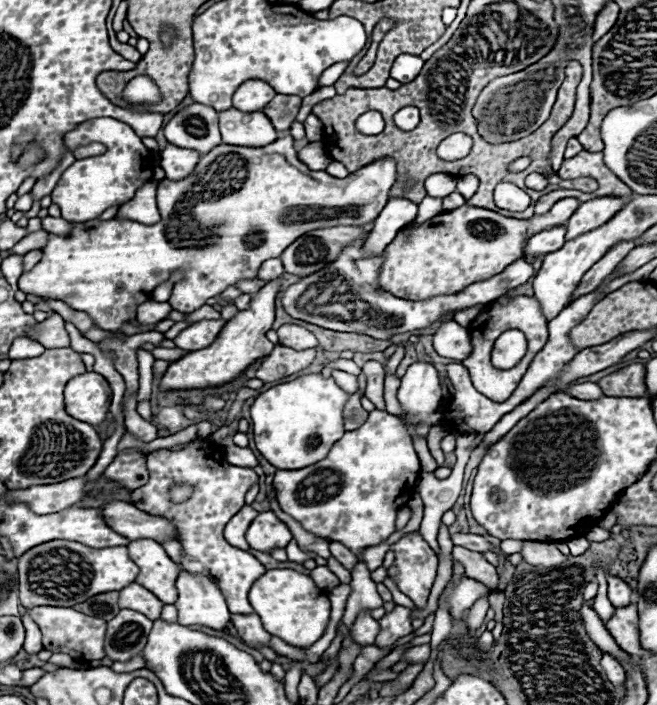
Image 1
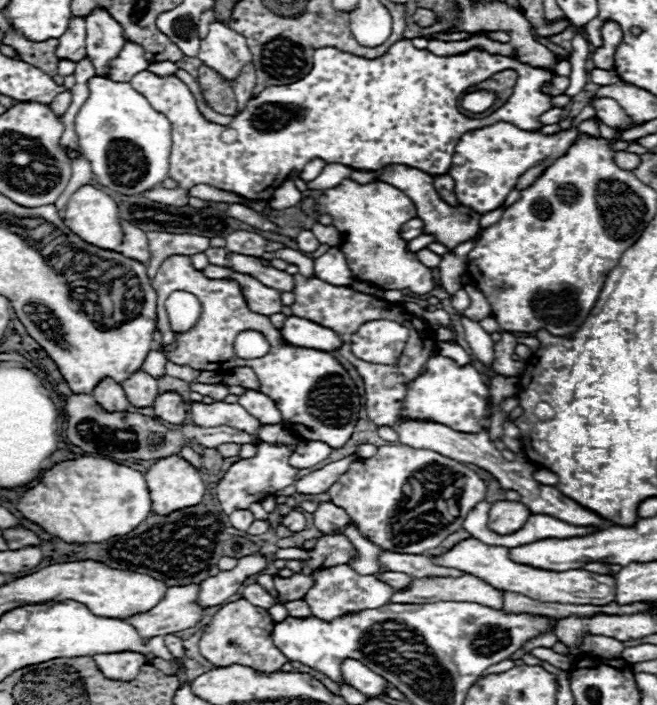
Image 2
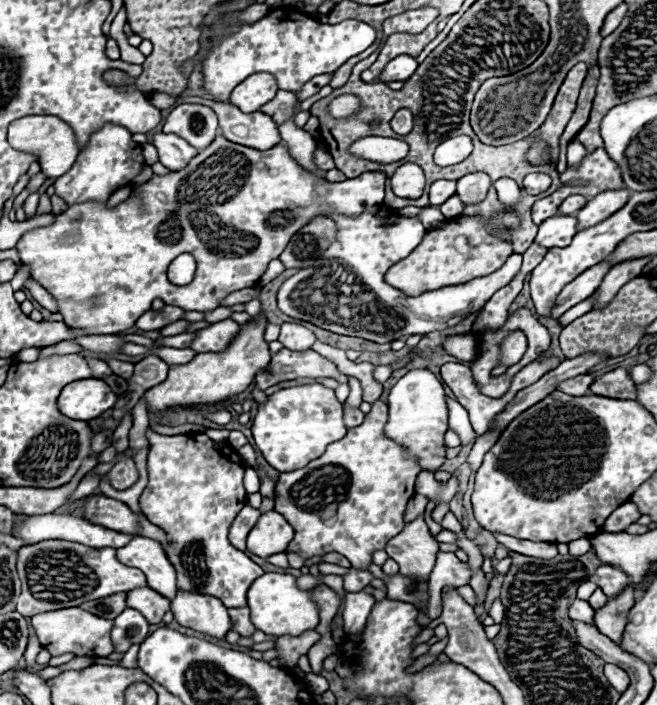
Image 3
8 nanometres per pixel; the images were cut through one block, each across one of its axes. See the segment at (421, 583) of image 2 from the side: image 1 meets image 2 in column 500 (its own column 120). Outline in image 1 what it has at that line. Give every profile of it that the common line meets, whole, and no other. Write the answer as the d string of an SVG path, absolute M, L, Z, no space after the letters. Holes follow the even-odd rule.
M136 582L120 590L118 604L122 608L138 610L138 612L146 614L150 620L158 620L162 614L162 608L164 608L164 602L160 602L154 594L150 594L150 590L146 590L144 586L140 586Z

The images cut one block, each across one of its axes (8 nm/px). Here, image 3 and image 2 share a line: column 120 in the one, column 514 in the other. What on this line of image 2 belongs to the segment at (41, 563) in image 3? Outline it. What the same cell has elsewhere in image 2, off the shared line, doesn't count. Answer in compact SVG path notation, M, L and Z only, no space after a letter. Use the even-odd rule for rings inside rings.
M476 538L462 540L458 546L448 550L442 556L436 556L436 562L442 566L454 566L456 570L468 572L500 590L526 594L528 598L540 602L562 602L562 604L592 604L606 606L616 598L616 580L612 576L594 574L588 570L566 570L566 572L550 572L532 568L526 564L514 564L508 558L508 548L504 546L488 546Z

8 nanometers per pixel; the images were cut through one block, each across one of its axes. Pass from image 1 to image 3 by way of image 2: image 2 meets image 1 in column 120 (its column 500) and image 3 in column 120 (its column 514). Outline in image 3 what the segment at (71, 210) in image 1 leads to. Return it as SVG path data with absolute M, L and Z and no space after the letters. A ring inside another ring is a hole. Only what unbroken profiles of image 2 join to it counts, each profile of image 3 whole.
M106 124L104 128L90 136L88 144L80 150L74 166L54 182L54 188L56 194L64 198L68 206L82 204L86 200L106 202L108 196L112 194L112 188L130 184L132 178L142 170L142 166L144 166L142 146L132 140L132 134L122 126Z

